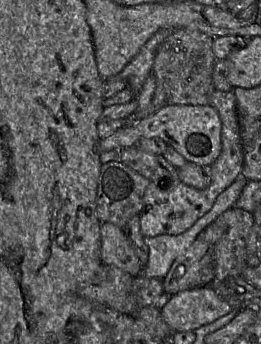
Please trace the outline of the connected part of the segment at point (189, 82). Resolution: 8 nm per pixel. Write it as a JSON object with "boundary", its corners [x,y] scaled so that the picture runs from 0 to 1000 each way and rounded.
{"boundary":[[[697,81],[667,87],[605,140],[590,169],[582,215],[598,233],[598,256],[571,308],[556,320],[521,320],[498,355],[567,340],[625,311],[655,305],[801,305],[820,262],[812,212],[828,169],[816,151],[820,108],[751,84]]]}

